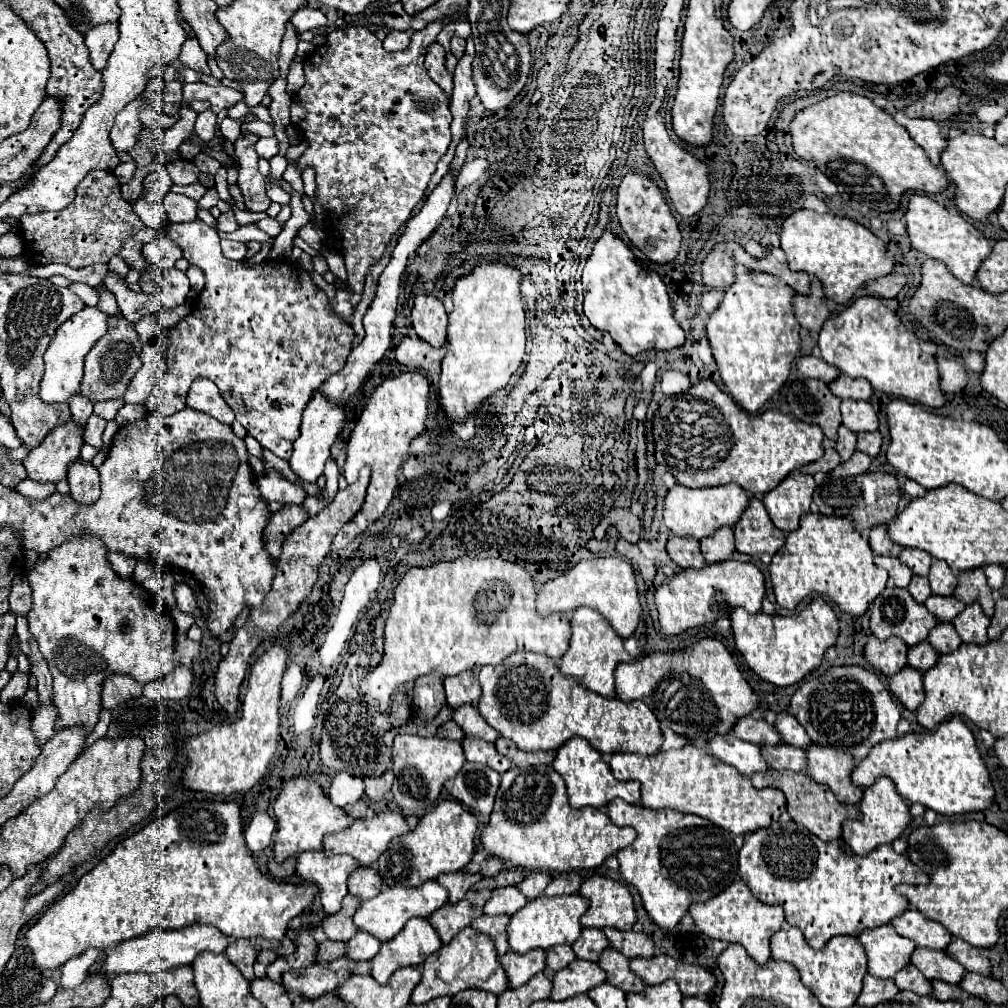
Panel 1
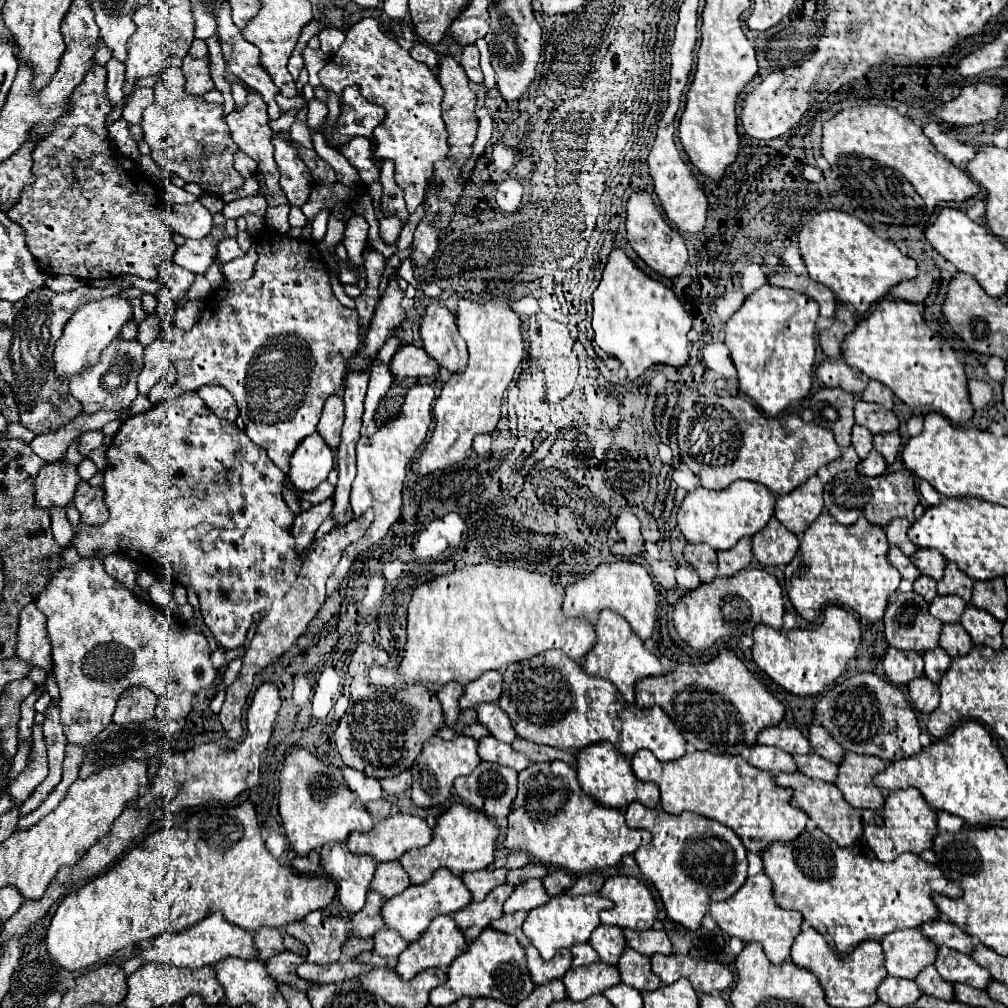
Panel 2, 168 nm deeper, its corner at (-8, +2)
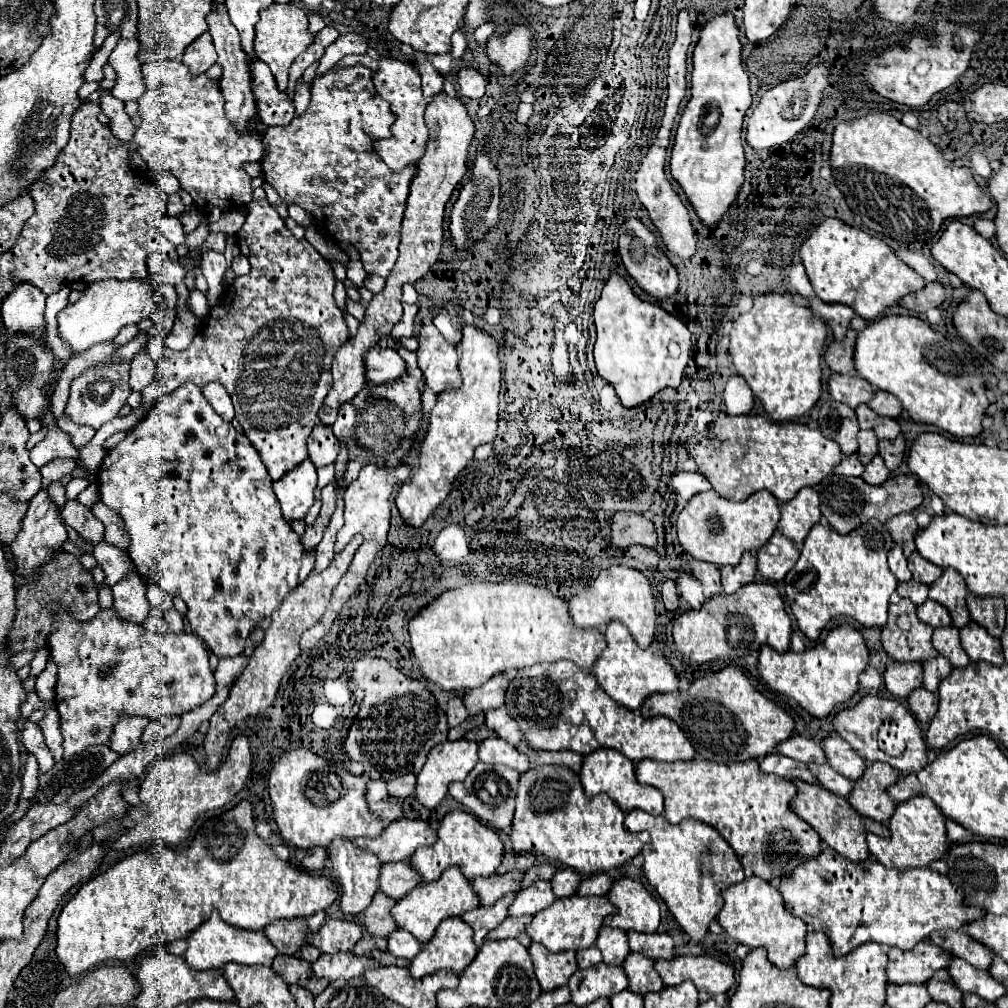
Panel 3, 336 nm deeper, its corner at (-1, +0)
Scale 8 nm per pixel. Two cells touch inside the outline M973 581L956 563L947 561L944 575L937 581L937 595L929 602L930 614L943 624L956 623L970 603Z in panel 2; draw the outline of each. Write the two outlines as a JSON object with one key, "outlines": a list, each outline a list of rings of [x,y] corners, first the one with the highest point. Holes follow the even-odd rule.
{"outlines":[[[[947,561],[944,575],[937,581],[937,595],[956,595],[970,603],[973,581],[956,563]]],[[[936,595],[929,602],[930,614],[942,621],[943,624],[956,623],[967,608],[967,602],[956,595]]]]}

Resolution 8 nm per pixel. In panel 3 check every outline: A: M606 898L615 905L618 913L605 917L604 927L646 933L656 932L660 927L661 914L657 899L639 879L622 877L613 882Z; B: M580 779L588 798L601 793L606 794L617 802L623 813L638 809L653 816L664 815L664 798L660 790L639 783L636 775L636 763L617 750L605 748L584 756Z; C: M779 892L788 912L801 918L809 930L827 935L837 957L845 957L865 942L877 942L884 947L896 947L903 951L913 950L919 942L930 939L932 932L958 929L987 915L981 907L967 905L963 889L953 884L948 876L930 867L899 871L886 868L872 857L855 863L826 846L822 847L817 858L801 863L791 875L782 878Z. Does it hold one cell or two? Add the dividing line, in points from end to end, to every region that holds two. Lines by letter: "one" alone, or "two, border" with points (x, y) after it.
A: one
B: one
C: one

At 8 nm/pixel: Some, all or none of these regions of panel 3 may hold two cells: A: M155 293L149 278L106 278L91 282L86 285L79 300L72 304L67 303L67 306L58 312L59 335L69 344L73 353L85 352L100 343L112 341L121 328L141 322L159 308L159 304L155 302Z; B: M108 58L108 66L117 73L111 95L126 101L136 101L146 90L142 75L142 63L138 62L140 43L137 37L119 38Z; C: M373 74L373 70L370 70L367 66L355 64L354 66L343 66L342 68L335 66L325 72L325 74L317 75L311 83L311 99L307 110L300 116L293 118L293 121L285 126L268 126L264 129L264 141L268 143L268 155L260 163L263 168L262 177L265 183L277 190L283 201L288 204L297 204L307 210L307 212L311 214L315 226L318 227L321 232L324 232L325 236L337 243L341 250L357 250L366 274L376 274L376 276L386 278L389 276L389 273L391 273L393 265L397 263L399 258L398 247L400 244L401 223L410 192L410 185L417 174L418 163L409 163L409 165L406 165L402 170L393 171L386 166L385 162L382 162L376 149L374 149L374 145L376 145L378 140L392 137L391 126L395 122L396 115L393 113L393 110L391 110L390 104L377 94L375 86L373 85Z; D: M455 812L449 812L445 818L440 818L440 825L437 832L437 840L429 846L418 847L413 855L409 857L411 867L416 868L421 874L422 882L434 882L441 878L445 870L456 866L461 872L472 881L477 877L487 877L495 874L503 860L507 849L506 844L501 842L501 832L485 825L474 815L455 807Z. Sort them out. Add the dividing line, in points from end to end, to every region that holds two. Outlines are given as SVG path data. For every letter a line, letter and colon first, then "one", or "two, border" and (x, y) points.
A: one
B: one
C: one
D: one

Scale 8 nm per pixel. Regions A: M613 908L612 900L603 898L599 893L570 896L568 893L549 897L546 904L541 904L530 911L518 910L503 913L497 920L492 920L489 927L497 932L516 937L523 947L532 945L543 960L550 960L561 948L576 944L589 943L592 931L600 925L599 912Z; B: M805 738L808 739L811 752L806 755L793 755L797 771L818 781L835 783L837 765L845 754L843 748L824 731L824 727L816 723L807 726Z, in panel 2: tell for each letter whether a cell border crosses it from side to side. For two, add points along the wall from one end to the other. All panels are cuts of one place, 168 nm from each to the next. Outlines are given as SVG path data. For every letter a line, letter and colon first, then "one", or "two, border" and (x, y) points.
A: two, border (527, 911), (521, 930), (531, 944)
B: two, border (811, 751), (824, 757), (837, 764)

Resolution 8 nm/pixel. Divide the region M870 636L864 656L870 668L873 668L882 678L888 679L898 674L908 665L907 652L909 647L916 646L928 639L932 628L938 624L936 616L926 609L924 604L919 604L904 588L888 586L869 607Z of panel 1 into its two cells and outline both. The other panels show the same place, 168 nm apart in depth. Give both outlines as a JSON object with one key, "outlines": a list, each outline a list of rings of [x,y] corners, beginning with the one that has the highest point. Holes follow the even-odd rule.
{"outlines":[[[[888,586],[880,596],[877,596],[868,613],[870,631],[876,639],[883,641],[895,637],[909,647],[927,640],[932,628],[936,627],[939,621],[924,604],[916,602],[907,589],[892,586]]],[[[872,635],[864,647],[864,656],[870,668],[882,678],[888,679],[908,665],[908,649],[909,646],[899,638],[893,637],[882,641]]]]}

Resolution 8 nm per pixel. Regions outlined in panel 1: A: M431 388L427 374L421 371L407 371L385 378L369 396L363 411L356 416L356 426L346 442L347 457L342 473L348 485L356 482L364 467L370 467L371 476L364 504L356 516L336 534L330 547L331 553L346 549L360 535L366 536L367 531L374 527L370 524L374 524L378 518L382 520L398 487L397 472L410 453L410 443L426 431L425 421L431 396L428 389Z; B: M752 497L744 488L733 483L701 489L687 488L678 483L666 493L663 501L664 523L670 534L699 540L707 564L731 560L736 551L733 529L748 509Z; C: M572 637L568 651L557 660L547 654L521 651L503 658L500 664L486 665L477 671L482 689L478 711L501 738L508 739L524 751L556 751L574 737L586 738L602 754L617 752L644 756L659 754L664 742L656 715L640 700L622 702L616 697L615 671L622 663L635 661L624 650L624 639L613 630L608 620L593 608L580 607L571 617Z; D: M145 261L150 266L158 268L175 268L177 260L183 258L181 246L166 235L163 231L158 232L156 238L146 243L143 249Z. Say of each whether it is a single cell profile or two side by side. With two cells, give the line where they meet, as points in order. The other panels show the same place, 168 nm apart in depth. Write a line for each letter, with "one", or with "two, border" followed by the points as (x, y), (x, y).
A: one
B: two, border (732, 529), (727, 525), (723, 525), (714, 533), (698, 539)
C: two, border (558, 660), (558, 669), (562, 673), (575, 677), (591, 691), (605, 697), (615, 697)
D: one

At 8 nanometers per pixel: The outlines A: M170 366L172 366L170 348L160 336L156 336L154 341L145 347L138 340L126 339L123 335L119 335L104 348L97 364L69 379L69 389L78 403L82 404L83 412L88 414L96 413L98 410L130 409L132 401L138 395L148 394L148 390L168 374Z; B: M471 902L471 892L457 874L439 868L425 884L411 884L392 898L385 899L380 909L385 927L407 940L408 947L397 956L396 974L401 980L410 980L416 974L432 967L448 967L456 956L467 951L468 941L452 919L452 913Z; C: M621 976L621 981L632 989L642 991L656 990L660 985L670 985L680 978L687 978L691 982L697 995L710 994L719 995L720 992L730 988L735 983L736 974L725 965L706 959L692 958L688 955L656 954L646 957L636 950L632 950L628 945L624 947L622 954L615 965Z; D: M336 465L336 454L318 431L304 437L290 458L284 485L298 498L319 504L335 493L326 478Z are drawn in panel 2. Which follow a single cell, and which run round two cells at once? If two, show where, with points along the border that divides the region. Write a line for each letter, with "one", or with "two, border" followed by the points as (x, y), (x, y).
A: two, border (144, 346), (142, 366), (136, 379), (136, 389), (139, 394)
B: two, border (451, 915), (436, 915), (422, 933), (415, 940), (409, 942)
C: two, border (650, 957), (650, 968), (661, 984)
D: two, border (287, 474), (289, 480), (296, 487), (304, 490), (313, 489), (321, 481), (326, 480)

